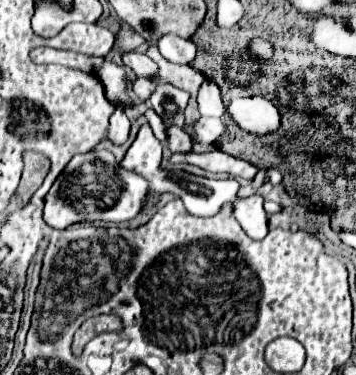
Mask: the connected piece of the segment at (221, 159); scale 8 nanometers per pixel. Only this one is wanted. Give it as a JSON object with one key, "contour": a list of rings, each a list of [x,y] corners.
{"contour":[[[213,149],[213,151],[207,151],[207,153],[195,153],[195,151],[189,151],[189,153],[173,153],[171,157],[173,163],[191,163],[191,165],[197,165],[197,167],[203,167],[207,171],[213,171],[213,173],[231,173],[231,175],[239,175],[239,177],[255,177],[255,173],[259,171],[255,165],[243,161],[243,159],[237,159],[237,157],[231,157],[219,149]]]}

